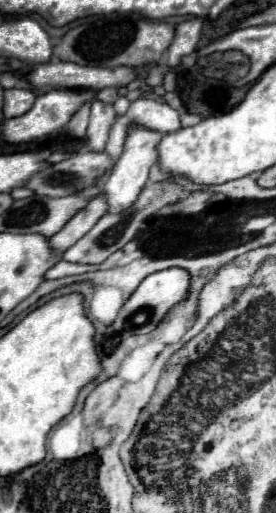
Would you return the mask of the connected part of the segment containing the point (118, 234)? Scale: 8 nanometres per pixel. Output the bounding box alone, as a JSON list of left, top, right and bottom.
[64,178,190,264]

